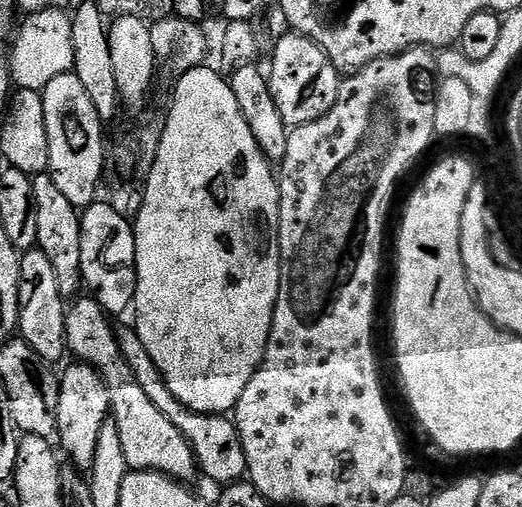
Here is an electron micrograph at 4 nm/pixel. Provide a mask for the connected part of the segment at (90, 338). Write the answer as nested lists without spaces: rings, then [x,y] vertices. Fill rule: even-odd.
[[[83,296],[76,299],[66,311],[65,341],[68,351],[78,357],[78,361],[94,367],[105,380],[109,392],[113,421],[121,437],[125,462],[130,471],[155,470],[168,478],[174,478],[184,484],[191,483],[198,475],[198,462],[182,432],[171,424],[153,404],[149,396],[142,391],[134,379],[129,364],[121,356],[120,346],[116,342],[114,327],[110,319],[94,298]],[[84,297],[84,298],[83,298]],[[83,298],[83,299],[82,299]]]

